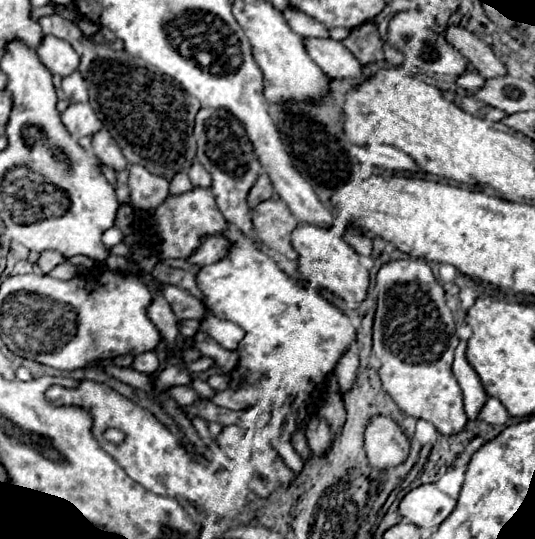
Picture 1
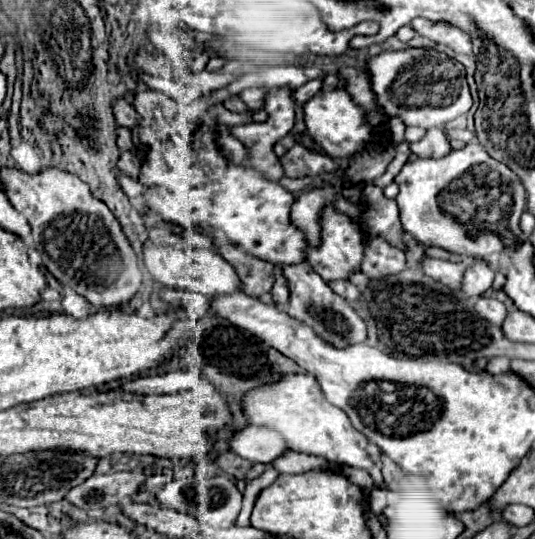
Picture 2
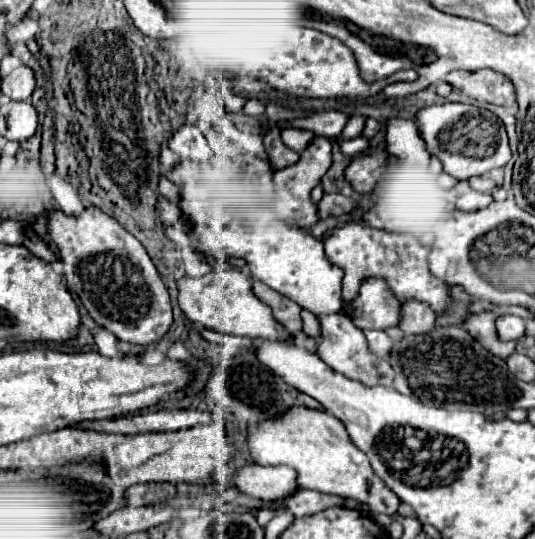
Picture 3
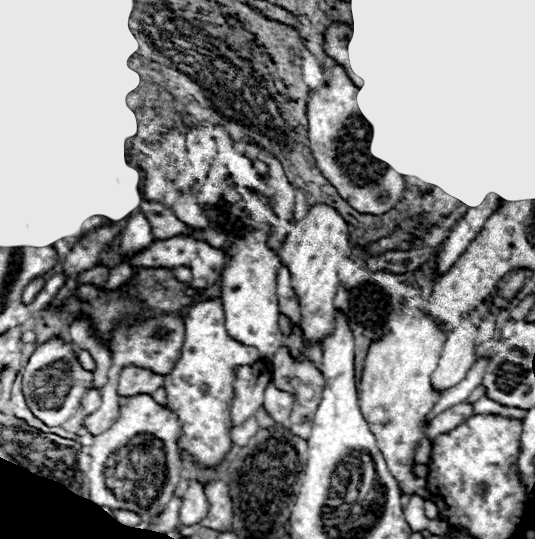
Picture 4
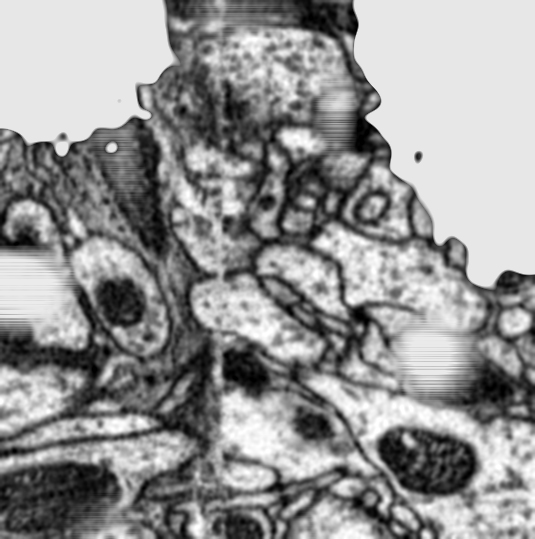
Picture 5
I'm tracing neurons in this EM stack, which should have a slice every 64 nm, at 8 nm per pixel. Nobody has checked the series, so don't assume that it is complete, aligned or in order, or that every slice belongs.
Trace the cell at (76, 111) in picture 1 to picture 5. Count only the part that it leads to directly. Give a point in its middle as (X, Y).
(512, 323)

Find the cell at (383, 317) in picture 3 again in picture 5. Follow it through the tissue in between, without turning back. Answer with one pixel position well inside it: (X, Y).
(394, 321)

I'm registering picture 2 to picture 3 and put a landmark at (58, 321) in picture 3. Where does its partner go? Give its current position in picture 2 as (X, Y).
(29, 291)

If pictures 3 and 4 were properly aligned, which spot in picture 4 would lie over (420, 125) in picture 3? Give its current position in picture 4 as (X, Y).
(66, 331)

